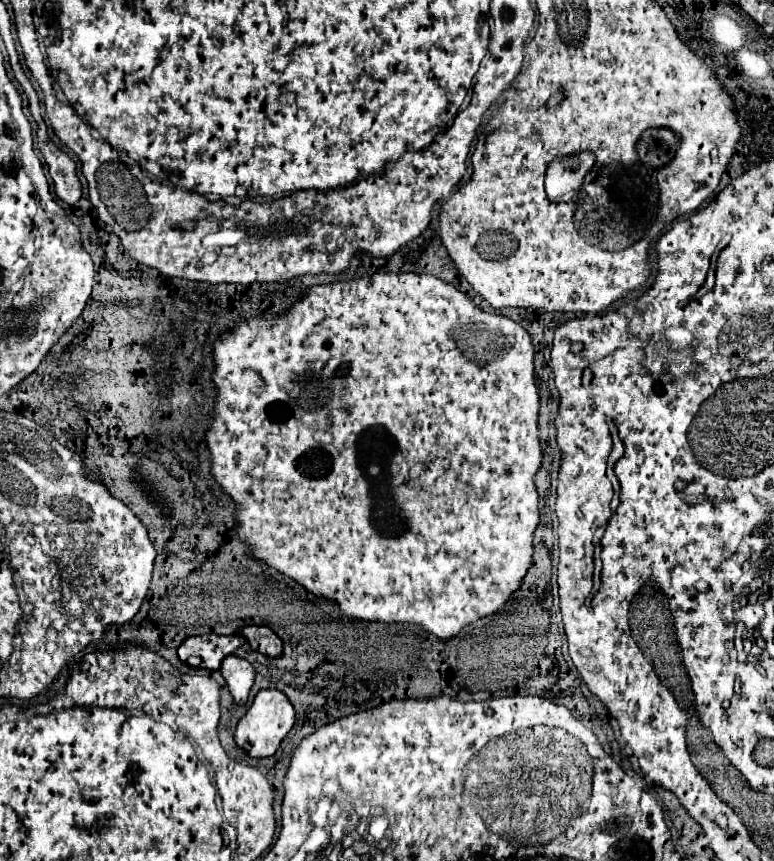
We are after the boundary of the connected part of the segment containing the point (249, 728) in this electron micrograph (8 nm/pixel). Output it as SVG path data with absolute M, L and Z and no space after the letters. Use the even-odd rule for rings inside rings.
M261 690L261 692L257 692L247 714L239 720L237 730L235 730L235 742L249 756L255 756L255 758L273 756L277 752L281 740L293 728L293 724L295 724L295 708L287 700L287 696L279 690Z

